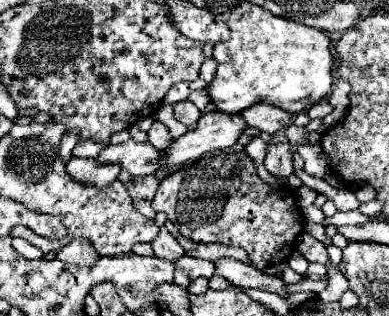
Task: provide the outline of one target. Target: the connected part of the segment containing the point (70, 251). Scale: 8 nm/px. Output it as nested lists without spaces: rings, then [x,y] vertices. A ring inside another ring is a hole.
[[[72,241],[68,243],[62,251],[56,253],[56,257],[60,257],[60,261],[66,261],[66,263],[76,263],[76,265],[94,265],[98,261],[98,253],[96,249],[86,243],[86,241]]]

